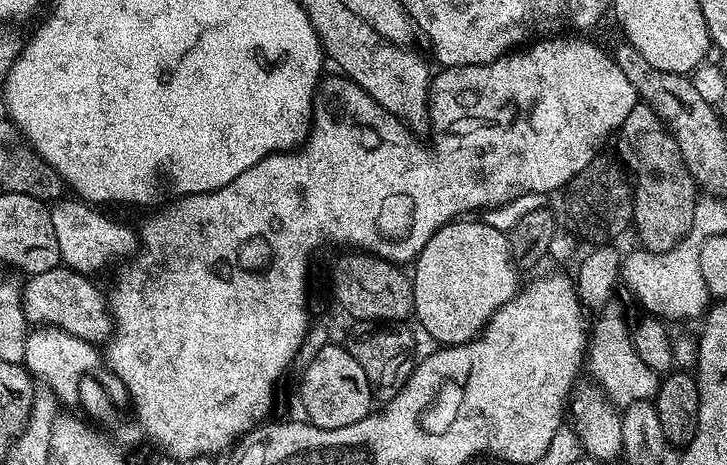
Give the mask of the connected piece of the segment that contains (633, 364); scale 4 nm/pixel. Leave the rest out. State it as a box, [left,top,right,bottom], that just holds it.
[586,307,658,406]

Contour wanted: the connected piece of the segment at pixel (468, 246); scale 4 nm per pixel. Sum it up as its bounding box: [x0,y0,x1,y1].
[412,218,518,346]

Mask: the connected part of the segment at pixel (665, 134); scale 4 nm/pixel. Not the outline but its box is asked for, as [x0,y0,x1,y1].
[618,102,698,252]

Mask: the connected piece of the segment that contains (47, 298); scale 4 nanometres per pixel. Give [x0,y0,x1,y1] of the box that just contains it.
[20,266,112,346]

